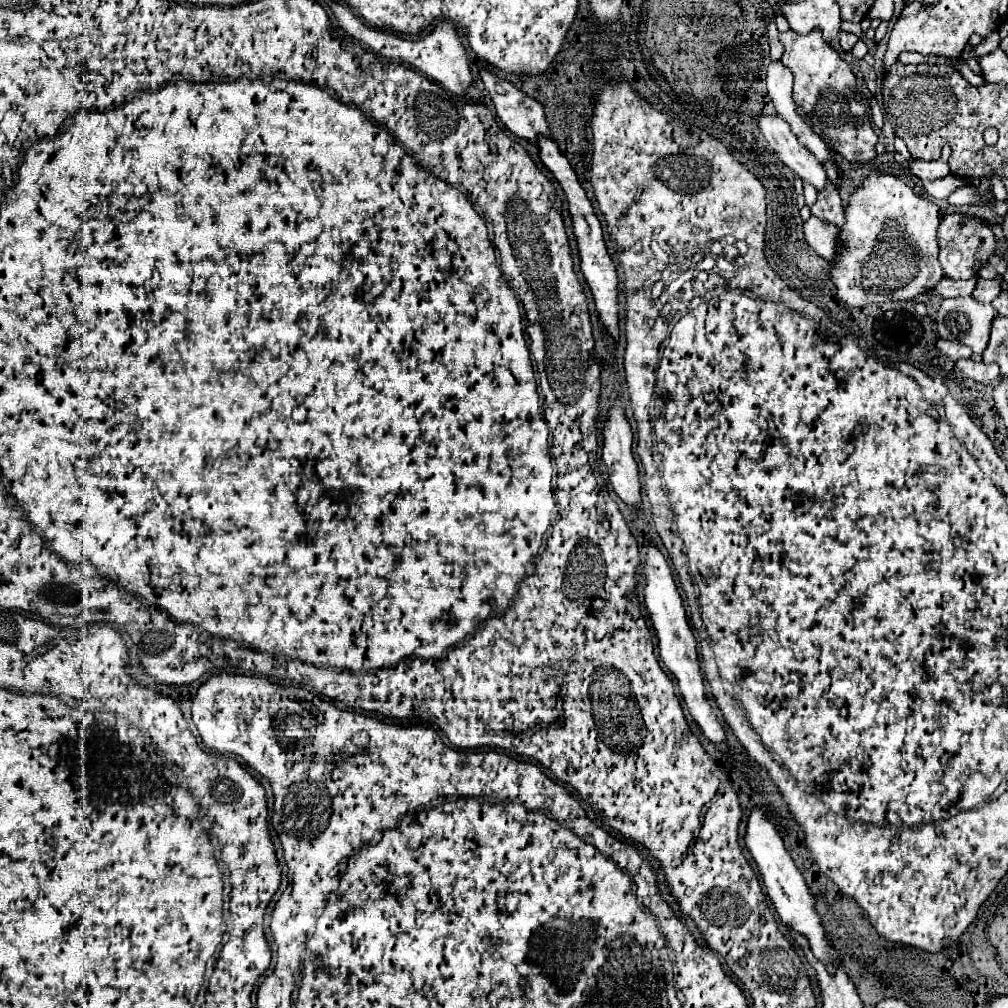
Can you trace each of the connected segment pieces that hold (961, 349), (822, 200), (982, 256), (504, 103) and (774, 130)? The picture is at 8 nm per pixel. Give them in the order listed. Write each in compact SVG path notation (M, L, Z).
M939 339L937 341L937 349L947 355L951 361L959 361L959 359L969 359L971 357L971 349L961 345L959 341L947 341L947 339Z
M829 183L829 189L825 189L825 193L819 193L815 205L811 205L811 213L837 227L845 225L845 207L833 183Z
M957 213L945 215L937 231L937 241L939 241L939 263L945 271L945 277L955 281L975 277L979 267L987 263L987 257L995 251L995 235L991 233L989 225L969 215L957 215Z
M485 67L479 69L481 81L485 83L497 117L503 125L517 137L537 143L537 135L549 135L543 107L513 83L499 79L495 73L489 73Z
M759 117L757 123L767 143L779 155L779 161L795 171L795 177L811 183L817 191L823 191L827 187L829 179L825 167L797 141L785 121L779 117Z

